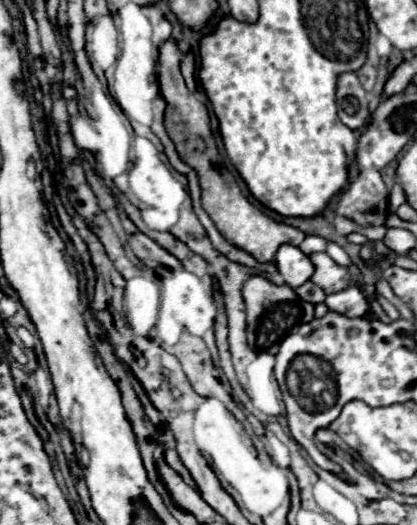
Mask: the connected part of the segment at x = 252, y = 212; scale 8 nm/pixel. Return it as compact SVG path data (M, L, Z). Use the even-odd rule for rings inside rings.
M173 39L165 41L159 49L159 69L157 71L159 71L161 95L167 101L167 109L165 109L167 133L173 139L173 143L177 145L181 159L197 171L199 183L201 183L203 209L209 213L215 227L223 233L223 237L231 245L237 245L243 251L251 253L257 261L267 263L273 259L273 255L277 253L277 249L283 243L299 245L305 239L305 233L297 227L289 227L285 223L275 221L273 217L267 217L261 209L257 209L253 203L247 201L247 197L241 193L239 187L235 187L235 191L233 191L233 187L225 181L223 169L217 167L219 153L217 153L217 145L215 145L215 139L209 129L209 111L203 101L199 101L197 97L193 97L189 93L189 89L183 81L183 75L181 75L181 57L183 55Z

